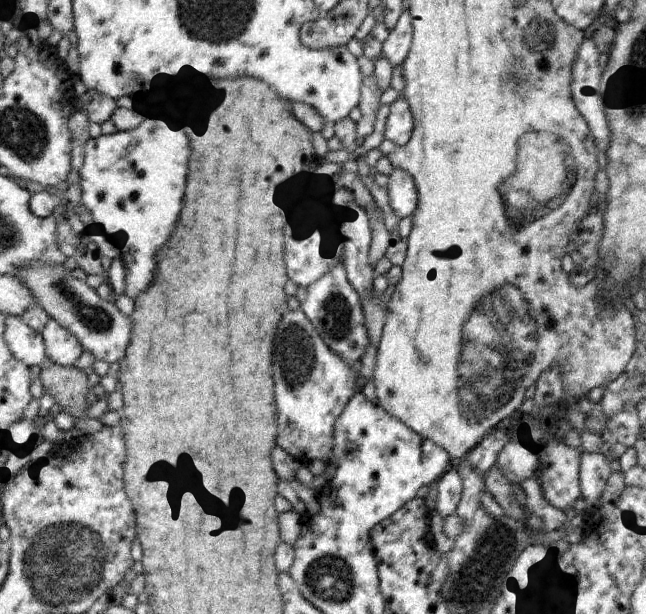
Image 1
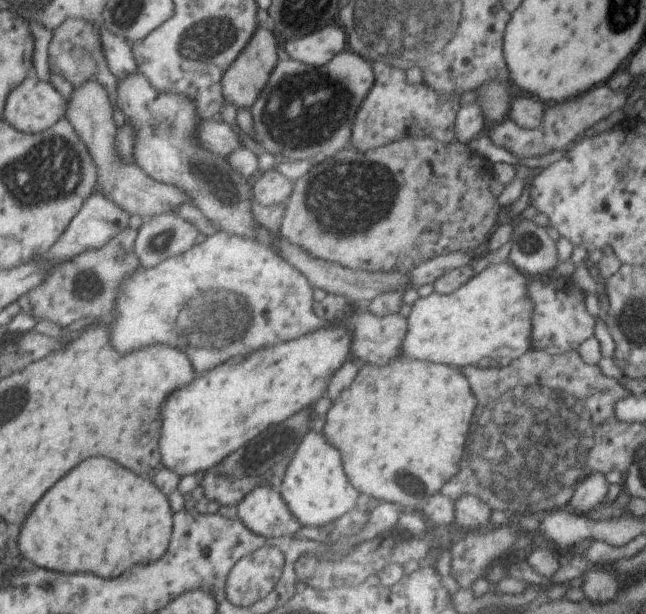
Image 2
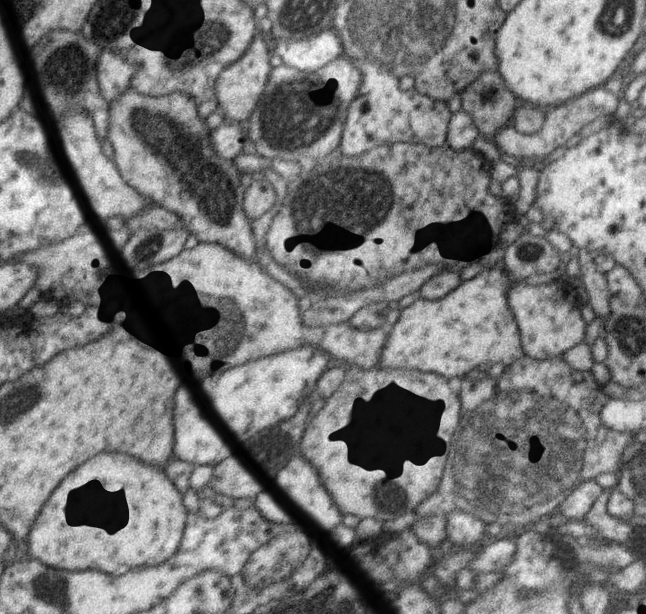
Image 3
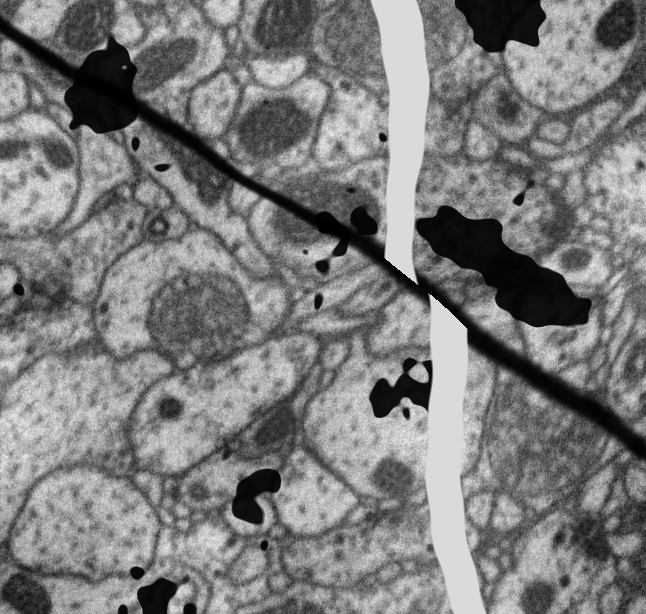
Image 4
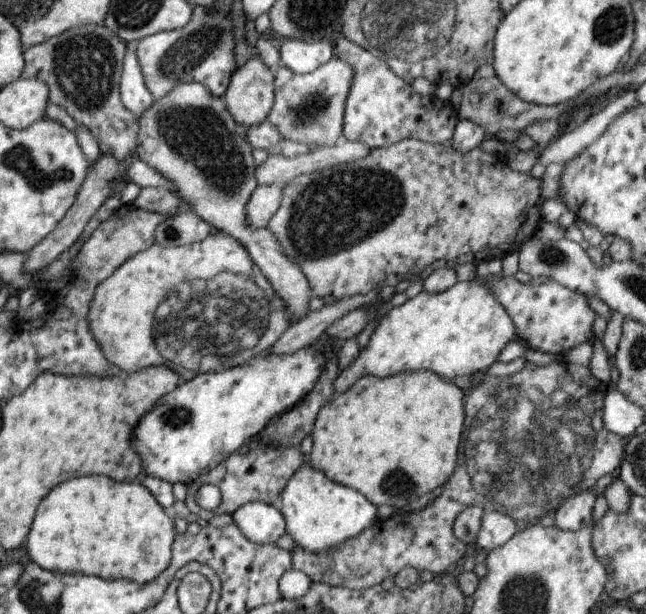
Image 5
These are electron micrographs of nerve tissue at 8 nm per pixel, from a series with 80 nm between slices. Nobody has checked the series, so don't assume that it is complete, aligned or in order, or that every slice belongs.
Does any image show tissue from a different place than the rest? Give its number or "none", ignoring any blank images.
1

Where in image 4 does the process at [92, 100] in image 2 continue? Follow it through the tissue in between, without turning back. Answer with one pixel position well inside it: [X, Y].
[104, 163]

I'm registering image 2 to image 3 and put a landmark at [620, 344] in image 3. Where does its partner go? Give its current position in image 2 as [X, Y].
[627, 340]

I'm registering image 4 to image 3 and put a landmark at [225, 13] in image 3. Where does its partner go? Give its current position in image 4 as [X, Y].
[193, 29]

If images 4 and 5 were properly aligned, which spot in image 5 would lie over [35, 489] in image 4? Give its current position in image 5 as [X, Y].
[52, 491]

